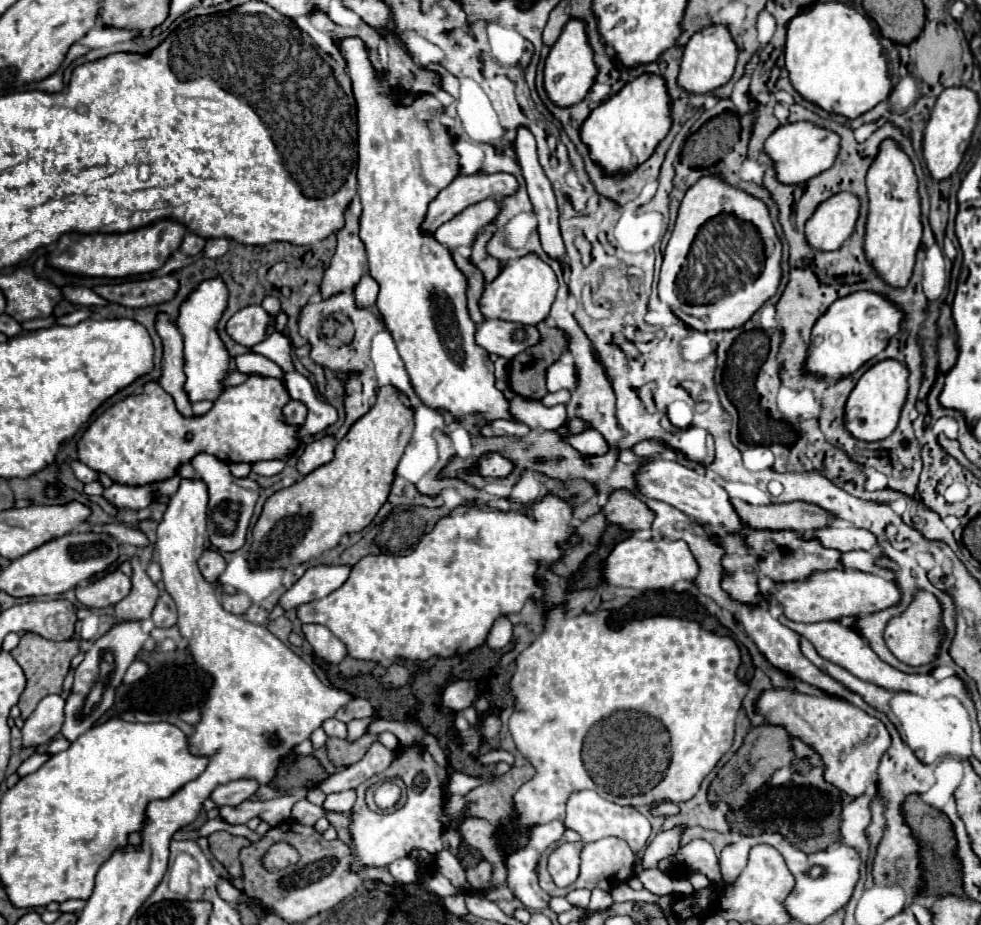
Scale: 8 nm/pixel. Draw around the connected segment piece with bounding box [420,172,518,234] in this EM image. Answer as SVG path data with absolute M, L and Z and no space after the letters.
M498 172L498 174L472 174L472 176L460 176L460 178L454 178L450 182L450 186L446 186L428 206L428 212L426 212L426 218L420 226L420 230L424 234L434 234L434 230L438 226L442 226L444 222L448 222L450 218L454 218L458 212L462 212L466 206L470 204L476 204L480 200L486 200L486 198L504 198L504 196L510 196L514 190L516 190L516 180L514 176L510 174L504 174L504 172Z

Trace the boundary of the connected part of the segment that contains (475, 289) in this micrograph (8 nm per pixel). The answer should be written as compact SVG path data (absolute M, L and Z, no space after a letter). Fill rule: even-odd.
M452 250L452 256L454 256L454 262L456 266L460 268L460 272L466 276L466 282L468 282L468 290L466 290L466 296L468 296L468 312L470 312L470 318L474 322L482 322L482 314L478 310L478 298L482 296L482 290L484 290L484 278L482 278L482 272L468 260L464 258L458 250Z

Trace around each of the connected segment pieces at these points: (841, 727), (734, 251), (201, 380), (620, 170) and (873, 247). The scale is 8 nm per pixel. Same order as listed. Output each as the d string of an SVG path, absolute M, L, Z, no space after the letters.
M770 688L756 698L754 710L764 716L764 724L786 728L790 738L798 738L818 752L824 762L824 780L850 798L864 796L882 754L890 746L890 734L878 718L840 698L802 694L792 688Z
M718 176L700 178L680 202L678 218L670 236L670 242L664 250L664 262L658 280L658 298L668 304L668 308L690 328L708 332L708 330L732 330L740 328L750 316L776 294L780 284L780 258L782 242L776 238L774 226L768 216L768 240L752 224L738 222L734 214L768 214L768 208L762 200L752 198L750 194L728 186Z
M220 278L206 280L198 286L196 292L188 296L188 300L180 306L178 328L184 336L184 374L186 374L186 392L190 402L196 400L216 400L222 392L222 378L228 372L230 356L216 332L216 324L226 310L228 290Z
M642 74L628 82L614 98L608 98L598 106L598 110L592 110L592 114L584 120L580 128L580 138L588 146L592 162L596 162L606 174L610 176L626 176L632 172L636 166L644 164L652 152L656 150L658 142L664 140L664 136L670 130L670 98L666 92L666 84L662 78L654 78L652 74Z
M886 140L878 158L872 162L868 176L868 218L864 232L864 254L866 262L876 270L876 274L894 288L904 288L912 278L916 250L922 238L920 222L920 198L918 198L918 180L912 168L910 158Z

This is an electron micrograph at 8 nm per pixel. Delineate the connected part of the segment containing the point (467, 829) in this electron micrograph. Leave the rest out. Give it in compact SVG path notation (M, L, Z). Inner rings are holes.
M466 818L466 822L460 828L462 838L476 850L480 850L482 858L486 858L488 862L492 862L494 874L492 874L492 882L504 884L506 880L506 868L504 868L504 854L498 848L498 838L496 838L496 826L492 826L490 822L482 820L482 818Z

